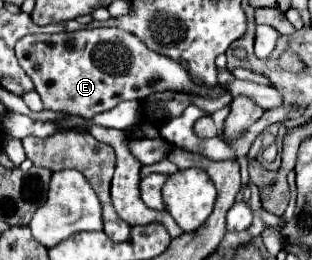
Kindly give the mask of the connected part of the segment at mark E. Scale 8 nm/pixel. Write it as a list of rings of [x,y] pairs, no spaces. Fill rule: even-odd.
[[[82,28],[76,32],[60,32],[60,34],[30,34],[18,40],[16,44],[16,58],[24,72],[32,78],[36,92],[42,98],[42,104],[46,110],[52,112],[62,112],[62,114],[74,114],[82,118],[94,118],[96,114],[114,108],[122,100],[142,100],[148,94],[154,92],[184,92],[184,94],[202,94],[208,98],[218,98],[218,94],[230,94],[232,98],[236,96],[246,96],[252,98],[254,104],[262,108],[274,108],[282,102],[280,94],[264,84],[256,82],[244,82],[244,80],[234,80],[230,86],[198,86],[192,82],[190,74],[184,70],[182,64],[174,62],[172,58],[166,58],[162,54],[152,52],[146,48],[134,34],[124,32],[120,28]]]

